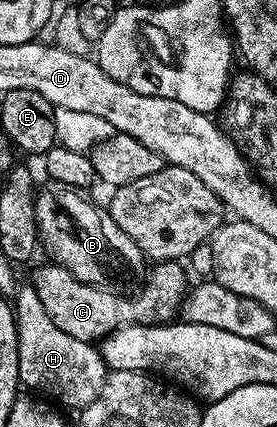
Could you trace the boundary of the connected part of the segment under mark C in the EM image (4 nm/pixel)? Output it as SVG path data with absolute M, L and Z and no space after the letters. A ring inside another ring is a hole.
M47 261L44 267L37 268L29 283L34 287L37 297L41 297L41 305L45 313L49 313L57 329L69 333L69 337L77 337L77 341L91 343L124 325L172 322L180 314L183 297L189 290L183 266L179 261L156 262L152 266L155 268L152 271L150 268L136 295L127 295L115 289L94 287L85 281L77 281L77 277L69 273L69 269L59 266L54 261Z

